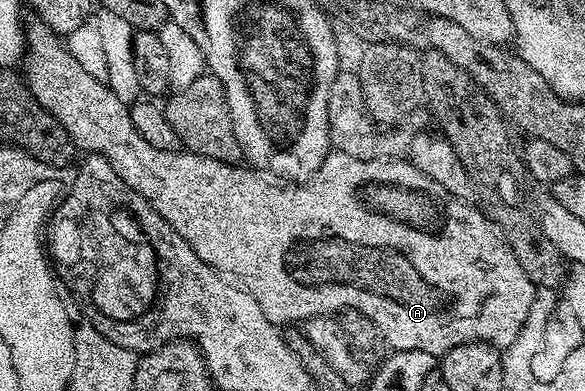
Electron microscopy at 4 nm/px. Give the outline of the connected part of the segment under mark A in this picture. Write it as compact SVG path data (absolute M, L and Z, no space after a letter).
M34 23L33 26L25 29L25 43L27 52L23 57L23 66L25 65L23 80L28 85L31 95L35 95L37 102L65 128L67 135L71 135L78 150L86 154L97 153L103 159L107 159L107 163L115 167L119 179L123 179L123 183L127 183L131 191L143 195L143 199L151 202L155 211L159 211L159 215L163 215L163 219L167 219L167 223L171 223L171 227L175 227L175 231L179 231L179 235L187 239L187 243L193 248L195 255L203 259L203 263L207 263L212 269L216 269L218 273L246 289L255 299L255 303L259 303L259 311L263 311L263 315L267 315L267 319L273 325L289 327L312 317L340 314L342 309L358 309L360 313L367 315L367 319L375 323L375 327L379 327L384 344L390 350L427 351L440 355L451 351L451 347L459 347L463 343L472 341L486 341L487 344L495 345L504 351L523 330L524 323L531 318L534 312L533 300L539 294L538 290L527 275L527 271L519 267L519 259L515 259L511 247L501 238L500 231L483 216L476 204L455 199L451 191L439 187L435 179L427 179L427 175L423 175L423 171L410 165L408 160L364 161L351 159L351 155L331 151L323 159L319 171L315 171L315 175L309 180L300 183L282 183L274 173L246 167L241 163L236 165L223 163L219 159L207 159L203 155L188 151L159 151L159 147L151 147L151 143L147 143L147 139L143 139L143 135L135 131L135 123L131 123L129 106L115 99L106 82L95 79L91 71L81 66L79 59L71 55L68 44L58 34L52 33L46 25Z

